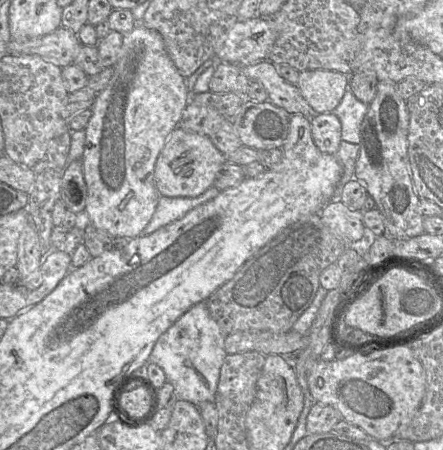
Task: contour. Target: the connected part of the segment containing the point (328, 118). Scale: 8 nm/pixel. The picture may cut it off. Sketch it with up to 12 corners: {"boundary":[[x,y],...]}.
{"boundary":[[333,113],[314,114],[310,122],[316,147],[335,155],[342,141]]}

